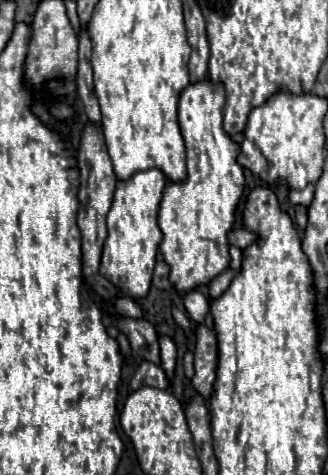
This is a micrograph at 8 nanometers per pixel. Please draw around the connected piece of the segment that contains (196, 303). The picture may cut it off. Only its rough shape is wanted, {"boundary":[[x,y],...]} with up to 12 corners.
{"boundary":[[200,292],[186,294],[184,306],[192,322],[204,322],[210,310]]}

